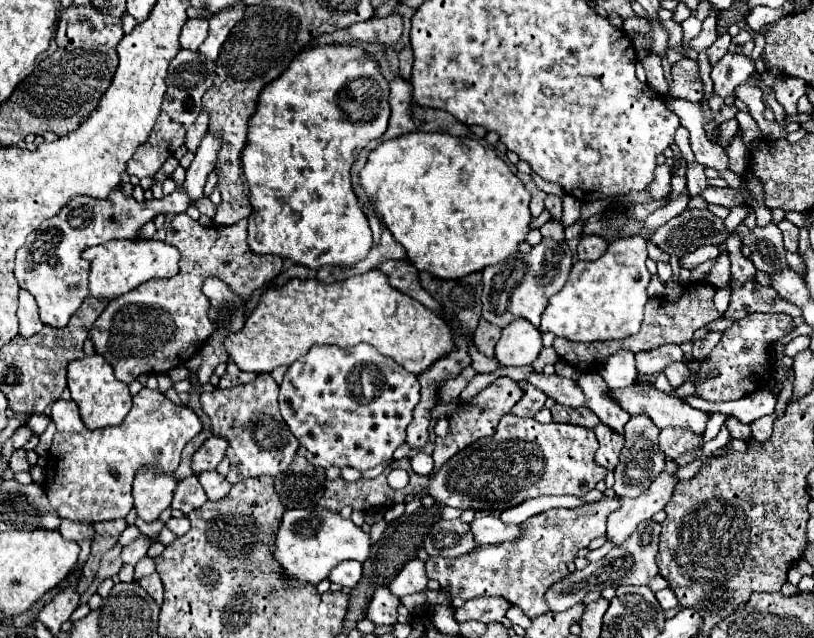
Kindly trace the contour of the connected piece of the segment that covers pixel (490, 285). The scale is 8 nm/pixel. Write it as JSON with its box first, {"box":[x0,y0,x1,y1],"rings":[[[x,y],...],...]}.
{"box":[482,239,574,329],"rings":[[[542,239],[542,243],[532,247],[528,255],[514,255],[502,263],[486,267],[482,271],[482,317],[500,329],[510,325],[514,319],[526,319],[538,329],[540,315],[546,309],[548,299],[558,293],[568,279],[572,259],[574,253],[568,247]]]}

